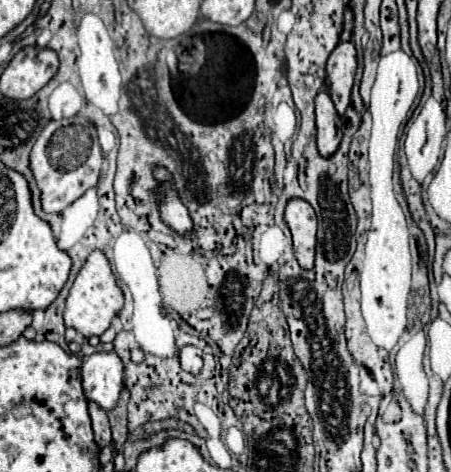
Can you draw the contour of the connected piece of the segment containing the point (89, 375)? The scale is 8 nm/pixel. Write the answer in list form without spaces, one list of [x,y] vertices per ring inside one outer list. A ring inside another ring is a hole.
[[[113,351],[93,353],[83,359],[81,385],[87,401],[97,403],[103,411],[111,411],[123,387],[123,361]]]

